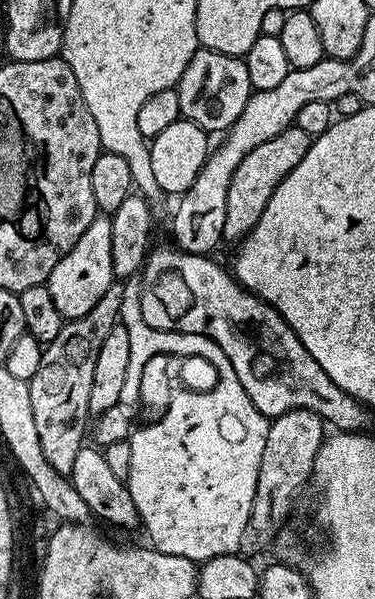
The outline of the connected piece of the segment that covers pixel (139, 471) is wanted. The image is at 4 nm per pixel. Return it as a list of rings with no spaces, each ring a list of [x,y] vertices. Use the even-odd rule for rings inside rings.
[[[229,366],[224,372],[215,370],[215,373],[217,381],[212,390],[202,390],[201,392],[173,391],[168,408],[161,414],[160,419],[152,423],[145,423],[142,426],[144,428],[138,429],[128,440],[128,445],[130,446],[130,474],[126,483],[130,490],[130,498],[134,500],[134,506],[140,515],[142,528],[148,531],[148,536],[153,540],[153,542],[151,541],[153,545],[188,544],[186,555],[197,562],[203,562],[215,556],[233,555],[243,545],[244,531],[252,513],[254,490],[258,486],[258,466],[262,462],[262,446],[266,446],[266,434],[270,423],[269,417],[260,413],[254,406],[254,402],[250,402],[246,390],[242,390],[242,382],[238,382],[238,374],[234,374],[234,366]]]

